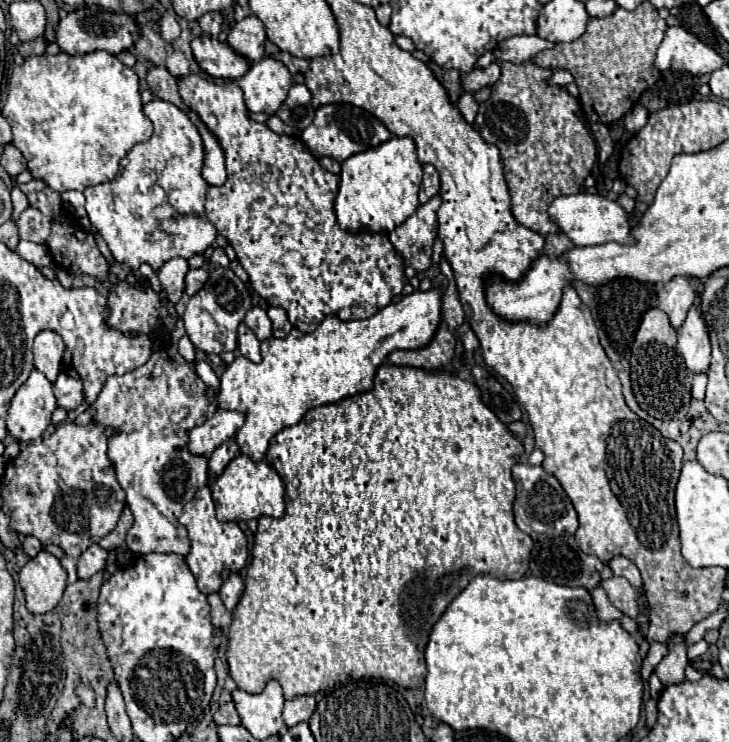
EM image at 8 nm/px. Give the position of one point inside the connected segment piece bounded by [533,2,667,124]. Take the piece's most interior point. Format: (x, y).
(612, 61)

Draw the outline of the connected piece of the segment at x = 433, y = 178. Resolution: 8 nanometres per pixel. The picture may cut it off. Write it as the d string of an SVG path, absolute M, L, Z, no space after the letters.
M425 164L423 166L423 182L421 182L421 190L419 190L419 202L425 204L437 192L439 192L439 174L431 164Z

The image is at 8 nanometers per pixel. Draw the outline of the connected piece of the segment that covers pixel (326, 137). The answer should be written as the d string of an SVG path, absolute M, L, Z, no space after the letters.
M353 104L319 106L315 112L315 120L301 134L301 140L307 144L307 148L311 150L311 154L315 158L329 156L329 158L335 158L337 162L343 162L353 154L371 150L371 148L387 142L389 138L391 138L391 132L383 126L383 122L379 118L375 118L371 112L357 108Z

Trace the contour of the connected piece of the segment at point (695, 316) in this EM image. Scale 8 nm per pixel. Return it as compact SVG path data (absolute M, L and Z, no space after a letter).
M693 304L685 324L677 332L679 332L677 350L681 352L689 374L707 372L711 346L709 346L709 334L707 334L705 322L701 320L701 314L699 314L699 304Z

